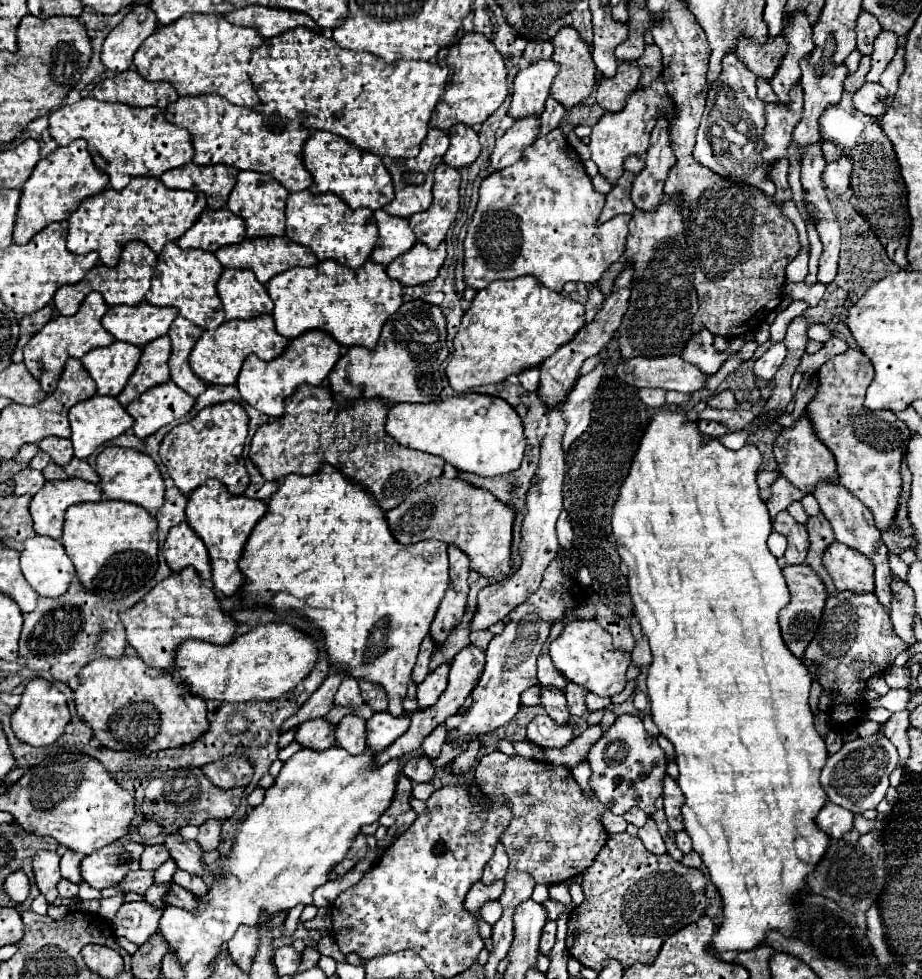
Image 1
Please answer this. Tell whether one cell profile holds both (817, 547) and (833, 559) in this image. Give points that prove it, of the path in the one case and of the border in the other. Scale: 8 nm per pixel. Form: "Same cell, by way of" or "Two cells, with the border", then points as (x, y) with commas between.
Two cells, with the border (835, 541), (824, 552), (823, 563), (829, 570), (830, 576), (834, 580), (834, 584), (839, 592)

